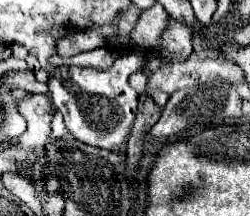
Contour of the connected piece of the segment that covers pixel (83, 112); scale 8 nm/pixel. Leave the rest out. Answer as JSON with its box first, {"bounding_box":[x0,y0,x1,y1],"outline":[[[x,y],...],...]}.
{"bounding_box":[48,48,144,150],"outline":[[[132,48],[124,56],[120,56],[112,68],[98,70],[98,68],[80,68],[80,66],[58,66],[56,76],[50,76],[48,80],[48,94],[54,102],[54,106],[62,112],[66,128],[74,134],[76,140],[88,144],[112,150],[120,146],[136,118],[136,106],[138,106],[138,92],[132,90],[128,84],[128,76],[142,68],[144,64],[144,50]]]}

